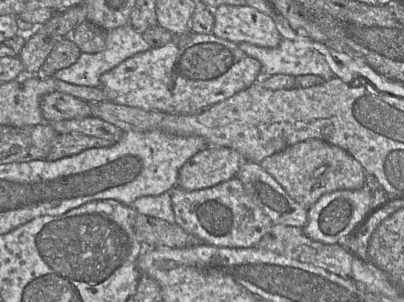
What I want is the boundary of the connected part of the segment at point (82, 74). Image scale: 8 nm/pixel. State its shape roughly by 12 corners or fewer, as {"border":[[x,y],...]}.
{"border":[[128,23],[104,50],[81,52],[53,77],[99,87],[102,74],[150,48]]}

